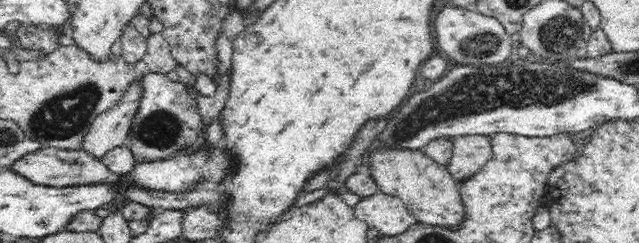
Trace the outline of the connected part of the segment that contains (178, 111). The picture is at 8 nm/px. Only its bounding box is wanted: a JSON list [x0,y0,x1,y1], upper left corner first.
[129,73,201,162]

